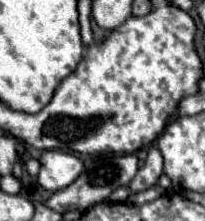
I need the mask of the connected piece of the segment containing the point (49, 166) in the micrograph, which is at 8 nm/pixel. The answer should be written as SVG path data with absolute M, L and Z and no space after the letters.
M61 149L45 151L39 161L39 185L47 191L59 191L71 185L83 171L83 161L78 155Z

